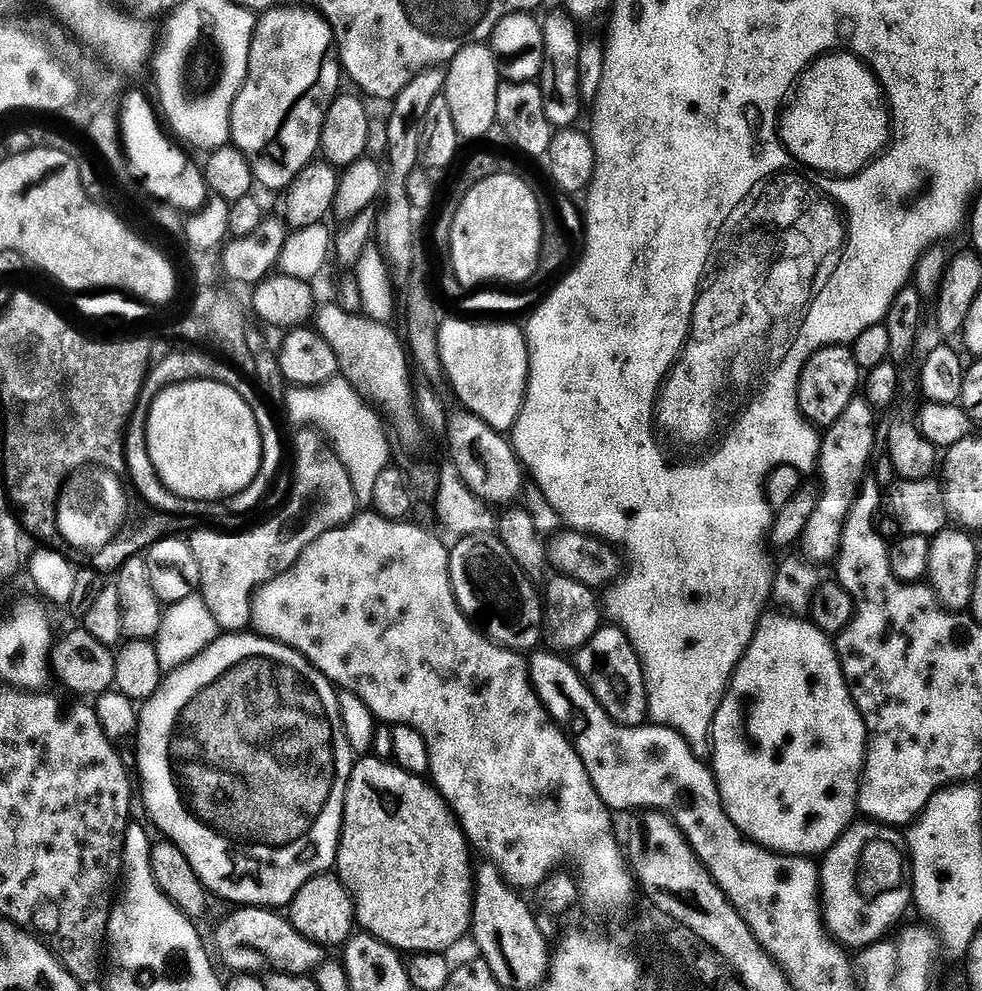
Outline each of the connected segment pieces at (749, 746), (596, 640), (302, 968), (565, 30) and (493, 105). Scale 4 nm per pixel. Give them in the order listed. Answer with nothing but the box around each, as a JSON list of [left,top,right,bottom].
[[710,614,868,858],[578,626,649,728],[216,906,320,975],[539,10,582,130],[442,42,502,141]]

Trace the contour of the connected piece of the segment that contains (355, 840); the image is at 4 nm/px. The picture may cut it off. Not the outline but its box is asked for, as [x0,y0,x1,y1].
[334,758,474,954]

